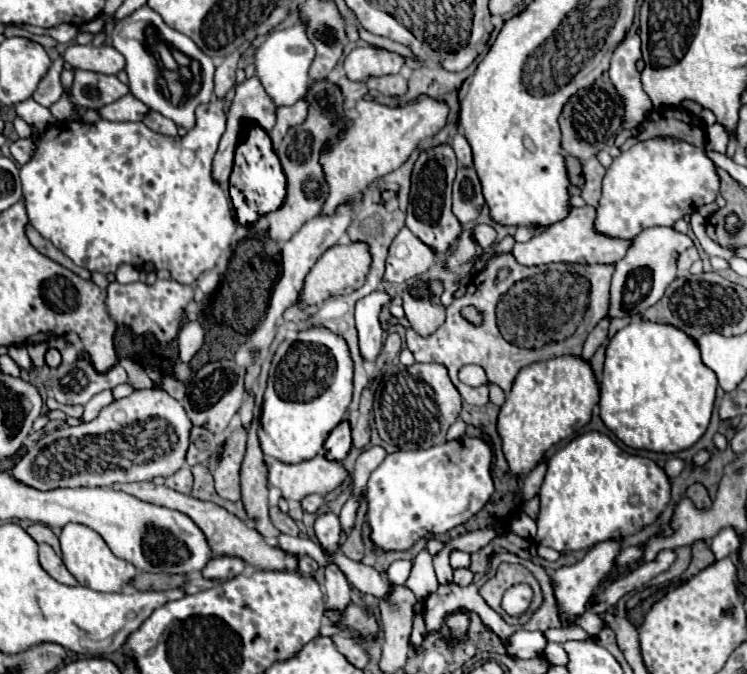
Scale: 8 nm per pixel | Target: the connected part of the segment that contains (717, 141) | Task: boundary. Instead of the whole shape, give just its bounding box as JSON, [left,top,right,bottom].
[706,124,728,154]

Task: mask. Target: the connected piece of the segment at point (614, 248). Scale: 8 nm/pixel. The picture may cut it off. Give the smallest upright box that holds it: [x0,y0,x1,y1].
[514,206,632,266]

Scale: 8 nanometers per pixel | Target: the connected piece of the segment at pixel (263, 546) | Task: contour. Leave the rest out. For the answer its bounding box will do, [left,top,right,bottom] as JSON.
[114,482,298,572]

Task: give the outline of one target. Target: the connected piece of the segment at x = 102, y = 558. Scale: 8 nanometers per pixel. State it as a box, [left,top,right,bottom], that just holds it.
[60,524,138,592]

